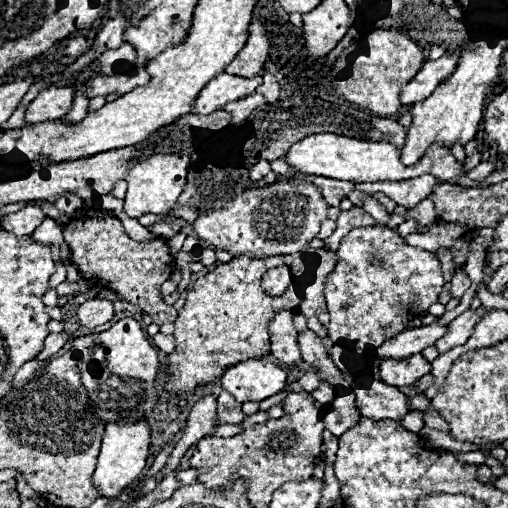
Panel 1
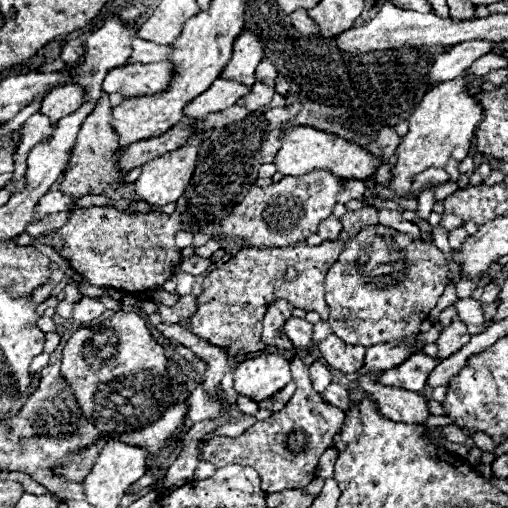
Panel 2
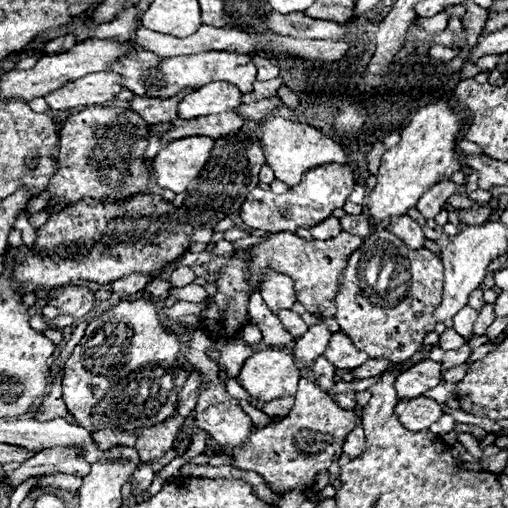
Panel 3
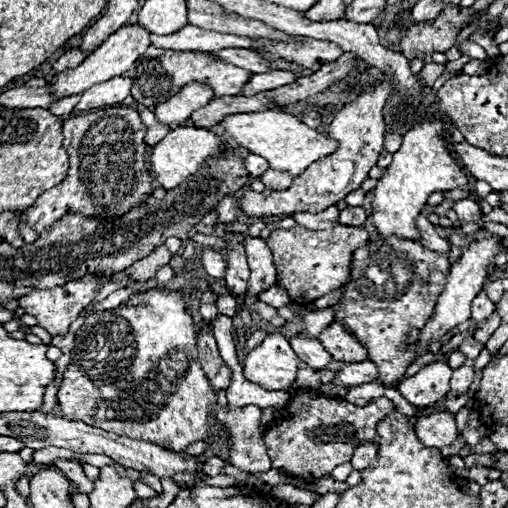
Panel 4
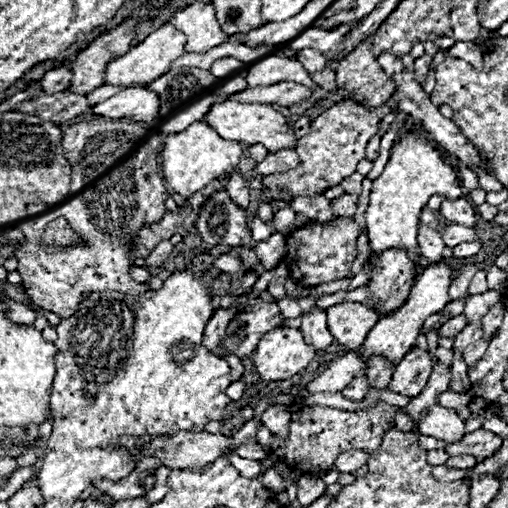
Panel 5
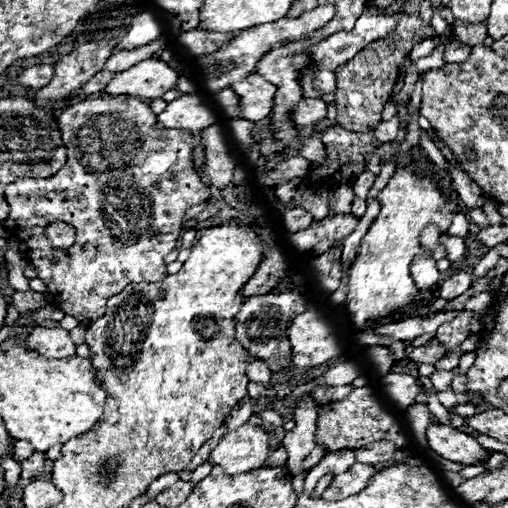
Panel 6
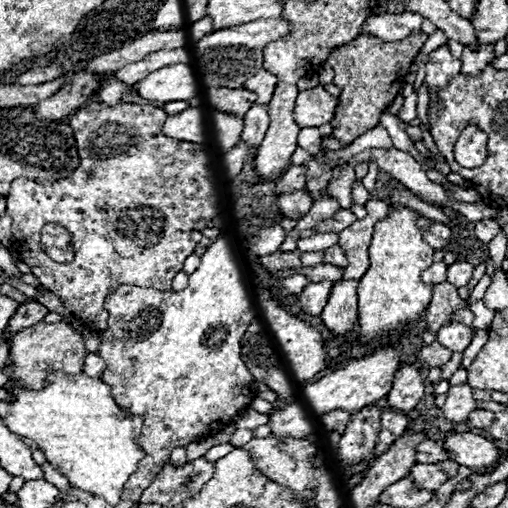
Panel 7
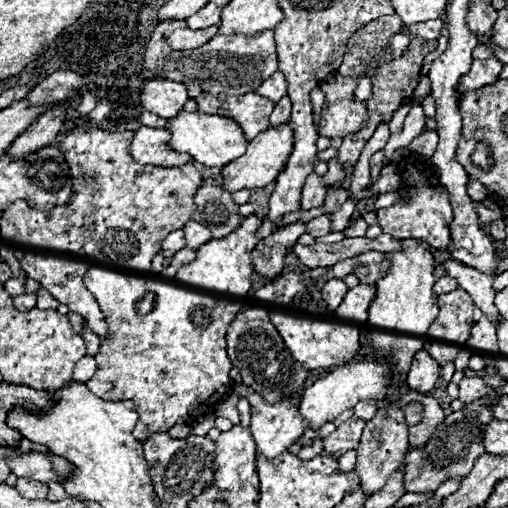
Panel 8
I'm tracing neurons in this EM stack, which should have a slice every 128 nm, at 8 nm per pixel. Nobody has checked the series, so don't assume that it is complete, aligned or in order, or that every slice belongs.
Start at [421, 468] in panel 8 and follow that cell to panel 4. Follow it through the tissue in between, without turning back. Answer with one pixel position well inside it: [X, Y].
[479, 474]

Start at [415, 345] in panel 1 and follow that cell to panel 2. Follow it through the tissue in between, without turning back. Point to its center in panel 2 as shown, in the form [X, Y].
[381, 357]

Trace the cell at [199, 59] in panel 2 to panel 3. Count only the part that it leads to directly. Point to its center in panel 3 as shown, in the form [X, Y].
[153, 110]

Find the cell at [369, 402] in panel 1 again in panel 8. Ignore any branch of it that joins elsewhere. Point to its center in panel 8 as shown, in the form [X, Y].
[501, 438]

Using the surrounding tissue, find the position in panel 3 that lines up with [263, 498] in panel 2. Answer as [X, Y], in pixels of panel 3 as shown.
[261, 502]

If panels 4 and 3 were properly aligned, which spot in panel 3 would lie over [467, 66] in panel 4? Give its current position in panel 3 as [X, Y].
[476, 67]

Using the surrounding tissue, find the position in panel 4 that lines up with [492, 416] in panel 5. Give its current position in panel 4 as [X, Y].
[503, 431]

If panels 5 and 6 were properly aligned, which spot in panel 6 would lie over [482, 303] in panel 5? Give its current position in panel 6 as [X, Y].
[467, 317]

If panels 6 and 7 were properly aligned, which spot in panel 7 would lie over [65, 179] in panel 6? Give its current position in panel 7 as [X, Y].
[72, 181]

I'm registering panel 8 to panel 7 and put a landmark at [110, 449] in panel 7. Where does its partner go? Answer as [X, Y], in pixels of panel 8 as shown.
[100, 443]

